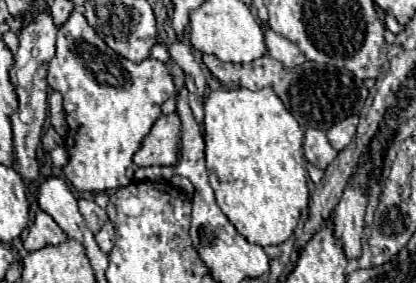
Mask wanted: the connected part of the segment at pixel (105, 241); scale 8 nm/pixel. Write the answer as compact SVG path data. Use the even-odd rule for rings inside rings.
M108 221L108 223L104 223L104 227L96 233L96 243L100 245L100 249L102 249L104 253L110 253L112 245L114 245L114 239L116 239L116 231L114 231L112 223Z

